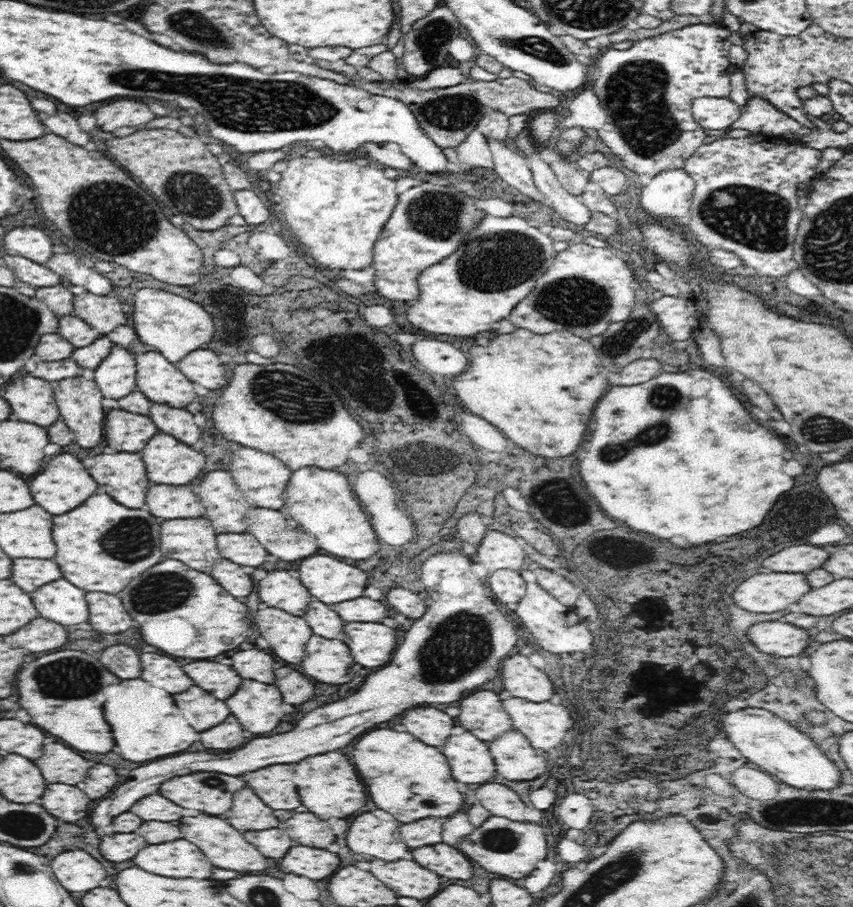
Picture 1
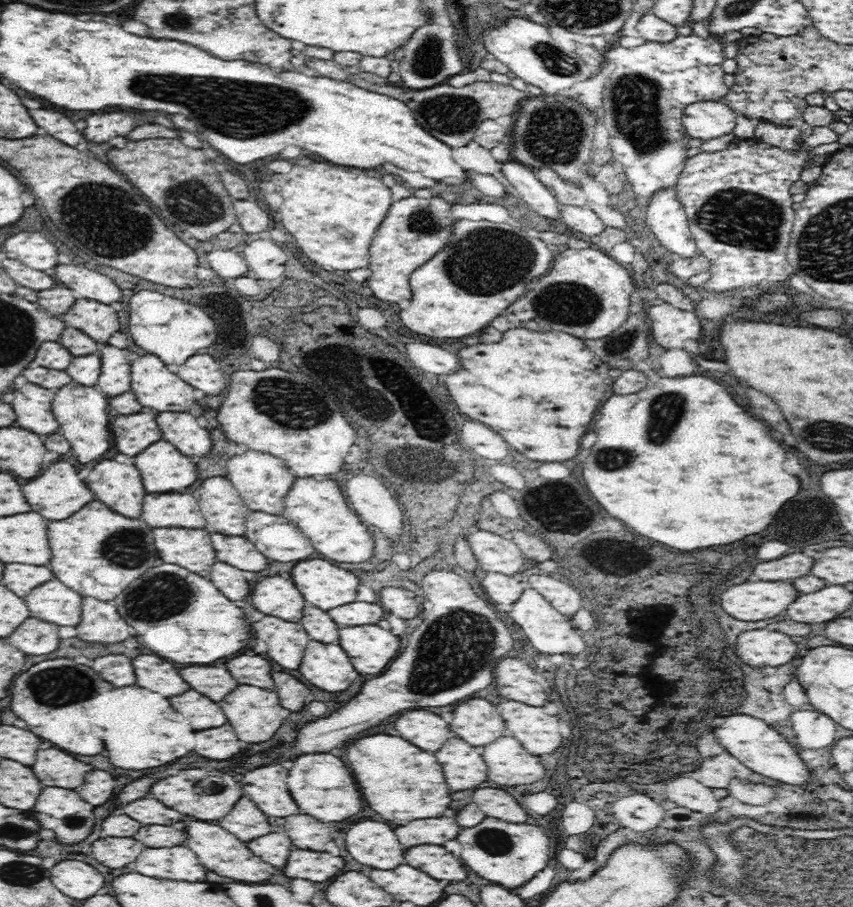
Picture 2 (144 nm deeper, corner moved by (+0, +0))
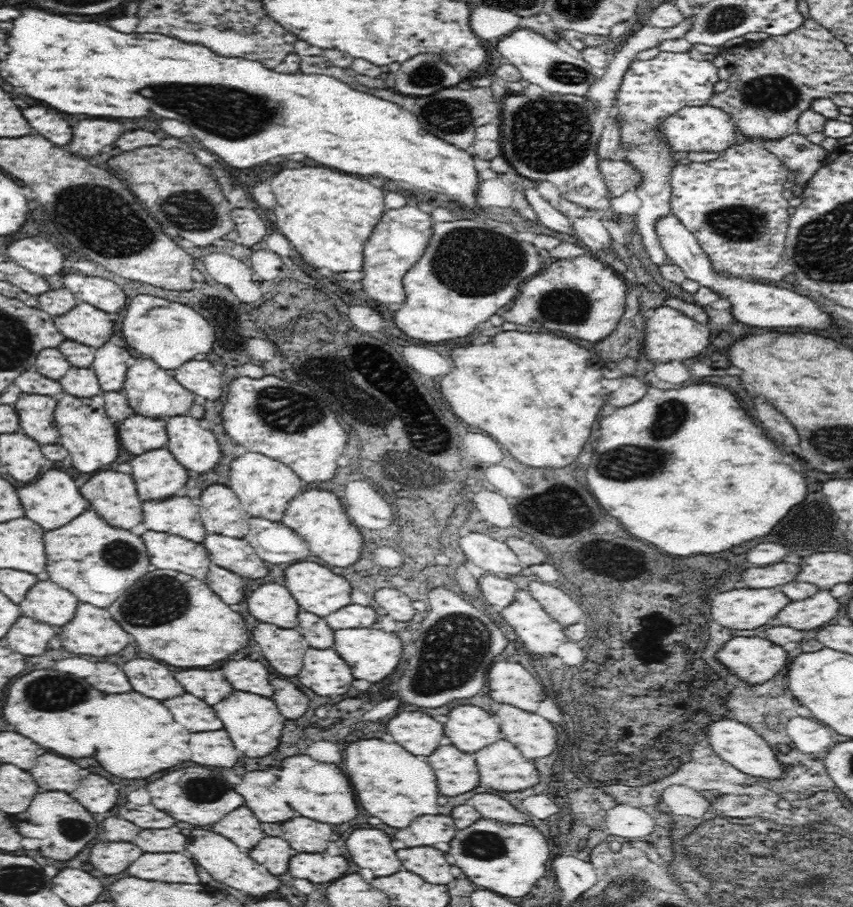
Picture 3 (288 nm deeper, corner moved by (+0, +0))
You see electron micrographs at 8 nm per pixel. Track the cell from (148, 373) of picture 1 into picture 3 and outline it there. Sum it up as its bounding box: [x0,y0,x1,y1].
[124,358,196,420]

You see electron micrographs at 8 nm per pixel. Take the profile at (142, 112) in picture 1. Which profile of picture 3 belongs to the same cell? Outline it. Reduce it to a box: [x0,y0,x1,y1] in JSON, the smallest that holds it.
[68,120,124,158]

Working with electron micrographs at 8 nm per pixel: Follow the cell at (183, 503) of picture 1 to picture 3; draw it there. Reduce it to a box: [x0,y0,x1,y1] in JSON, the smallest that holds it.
[142,492,208,542]

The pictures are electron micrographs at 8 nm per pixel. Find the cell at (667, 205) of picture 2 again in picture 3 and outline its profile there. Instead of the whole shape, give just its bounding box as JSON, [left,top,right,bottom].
[656,214,832,330]

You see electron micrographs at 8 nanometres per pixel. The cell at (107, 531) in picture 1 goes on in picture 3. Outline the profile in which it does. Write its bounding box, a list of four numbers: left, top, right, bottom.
[44,510,156,610]

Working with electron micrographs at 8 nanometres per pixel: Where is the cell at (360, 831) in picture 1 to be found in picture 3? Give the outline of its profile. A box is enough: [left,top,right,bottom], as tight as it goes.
[346,828,404,878]

